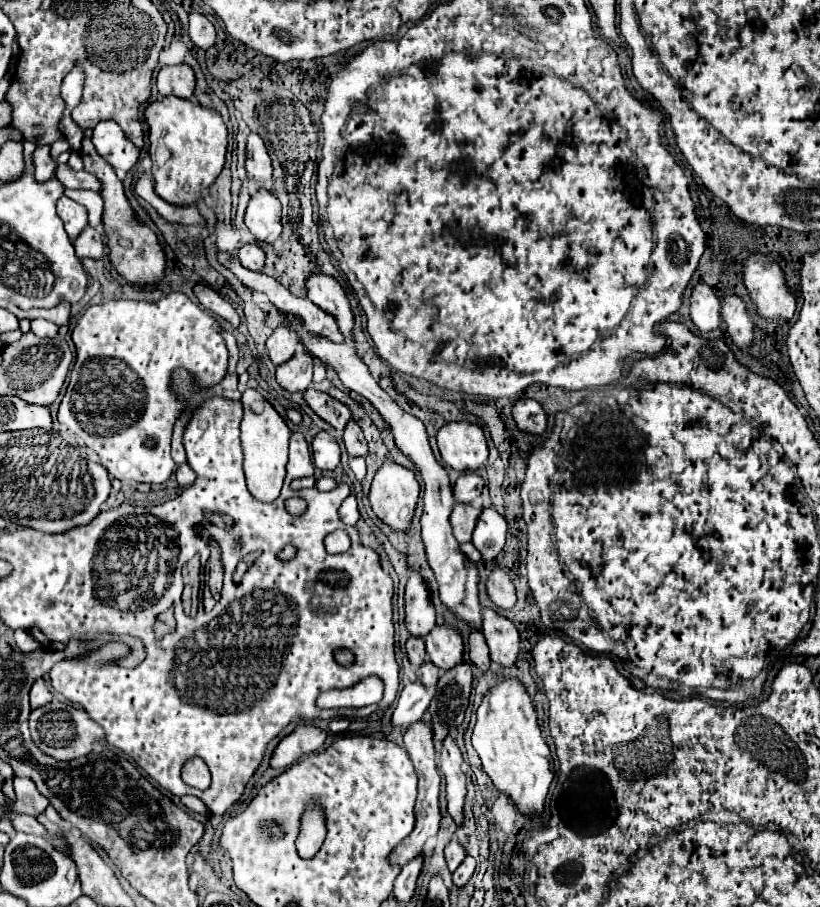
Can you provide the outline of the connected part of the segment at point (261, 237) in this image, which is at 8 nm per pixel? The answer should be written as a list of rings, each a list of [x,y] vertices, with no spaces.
[[[266,189],[252,195],[246,209],[246,227],[256,241],[274,243],[282,233],[280,201]]]

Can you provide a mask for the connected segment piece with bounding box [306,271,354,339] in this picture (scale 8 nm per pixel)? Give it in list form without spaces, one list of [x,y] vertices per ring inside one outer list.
[[[318,271],[318,273],[310,273],[310,277],[306,279],[306,289],[308,289],[306,297],[312,303],[316,303],[320,309],[330,313],[338,321],[342,335],[346,339],[352,339],[350,331],[352,331],[354,317],[342,285],[332,275]]]

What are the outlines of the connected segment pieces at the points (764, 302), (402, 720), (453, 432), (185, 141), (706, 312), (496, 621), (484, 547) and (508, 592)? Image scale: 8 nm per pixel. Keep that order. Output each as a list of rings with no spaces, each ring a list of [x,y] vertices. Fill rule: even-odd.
[[[750,255],[744,263],[744,283],[758,313],[766,319],[792,319],[796,299],[788,293],[782,269],[768,255]]]
[[[420,681],[406,683],[404,689],[400,691],[398,705],[396,705],[394,715],[392,715],[392,723],[406,729],[408,725],[420,721],[426,707],[430,705],[430,699],[432,697],[430,697],[428,689]]]
[[[468,421],[446,423],[438,431],[436,439],[442,461],[456,471],[462,473],[476,471],[488,459],[486,437],[482,427],[476,423],[468,423]],[[462,467],[472,467],[472,469],[462,469]]]
[[[174,95],[162,97],[160,101],[152,101],[146,107],[144,115],[150,127],[152,151],[158,147],[158,137],[166,129],[176,129],[176,151],[170,151],[170,157],[164,165],[156,163],[152,167],[156,179],[156,193],[168,203],[192,205],[200,197],[200,191],[210,187],[222,171],[228,143],[222,115],[214,109],[208,109],[190,99],[180,99]]]
[[[698,283],[692,287],[690,317],[700,331],[712,331],[720,325],[718,309],[720,309],[720,299],[708,285]]]
[[[482,609],[482,633],[490,647],[490,659],[500,667],[514,667],[520,653],[520,633],[516,625],[494,609]]]
[[[490,507],[482,511],[472,535],[472,543],[482,553],[482,559],[492,561],[498,557],[506,541],[506,529],[506,519],[496,509]]]
[[[494,567],[492,573],[488,575],[486,589],[492,603],[500,609],[510,609],[516,603],[516,591],[512,585],[512,579],[500,567]]]

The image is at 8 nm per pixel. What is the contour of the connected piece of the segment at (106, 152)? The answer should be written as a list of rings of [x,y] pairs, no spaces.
[[[100,121],[94,127],[92,143],[94,143],[98,155],[104,161],[108,161],[114,171],[128,173],[138,161],[138,153],[140,153],[138,147],[134,147],[126,139],[122,129],[112,121]]]

